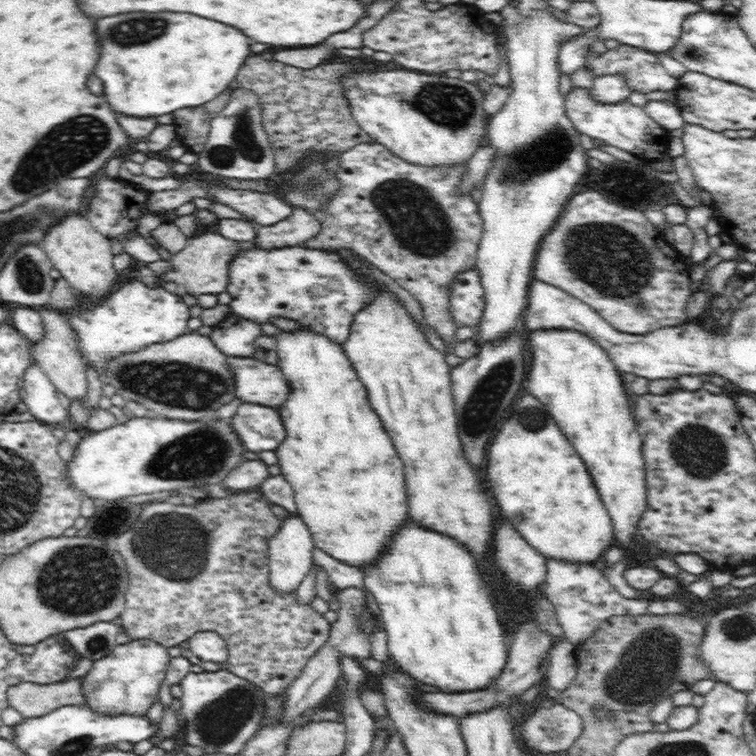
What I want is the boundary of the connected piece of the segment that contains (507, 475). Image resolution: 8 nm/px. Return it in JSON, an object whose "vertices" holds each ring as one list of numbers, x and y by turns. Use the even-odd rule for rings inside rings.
{"vertices":[[522,393,518,398,515,398,514,404,512,405,512,414,509,415,507,419,504,420,504,423,499,428,499,431,495,434,492,440,492,445,489,446,487,449,487,464,486,467,486,478,489,480,488,487,490,488,490,492,492,493,492,496,495,498,494,504,496,504,500,510,500,512,504,513,504,516,508,517,508,520,512,520,512,524,516,526,516,530,526,538,526,541,528,541,528,544,532,545,533,548,536,548,537,552,542,553,544,557,548,558,548,560,557,560,557,558,576,558,576,560,586,560,586,562,573,562,573,560,562,560,562,561,572,561,572,564,592,564,594,563,594,558,598,558,598,556,602,556,604,554,604,550,612,544,612,517,610,517,610,513,608,513,608,509,604,510,604,501,600,498,600,493,597,492,596,485,592,484,592,475,588,472,588,467,584,464,584,461,581,460,581,457,576,453,576,450,573,449,571,442,568,440,568,437,562,432,562,429,556,424,556,421,550,416,550,413,548,410,546,410,546,407,536,396,530,394,530,393]]}

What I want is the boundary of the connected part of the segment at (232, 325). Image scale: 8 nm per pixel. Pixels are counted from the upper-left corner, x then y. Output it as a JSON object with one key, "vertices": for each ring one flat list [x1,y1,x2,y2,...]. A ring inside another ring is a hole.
{"vertices":[[234,313,213,328,209,338,226,356,254,358,254,339,262,335,257,323,245,320]]}

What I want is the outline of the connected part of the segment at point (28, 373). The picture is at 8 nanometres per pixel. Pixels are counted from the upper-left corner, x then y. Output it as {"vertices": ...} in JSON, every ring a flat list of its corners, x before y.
{"vertices":[[32,361,24,370,23,402,36,420,50,426,64,422,67,407,57,396,57,389,41,370,36,361]]}

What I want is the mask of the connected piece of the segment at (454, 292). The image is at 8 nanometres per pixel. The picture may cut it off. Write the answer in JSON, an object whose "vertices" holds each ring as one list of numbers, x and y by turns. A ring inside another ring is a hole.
{"vertices":[[472,270,458,274,450,286,450,310,458,326,478,326,484,314,484,291,479,273]]}

